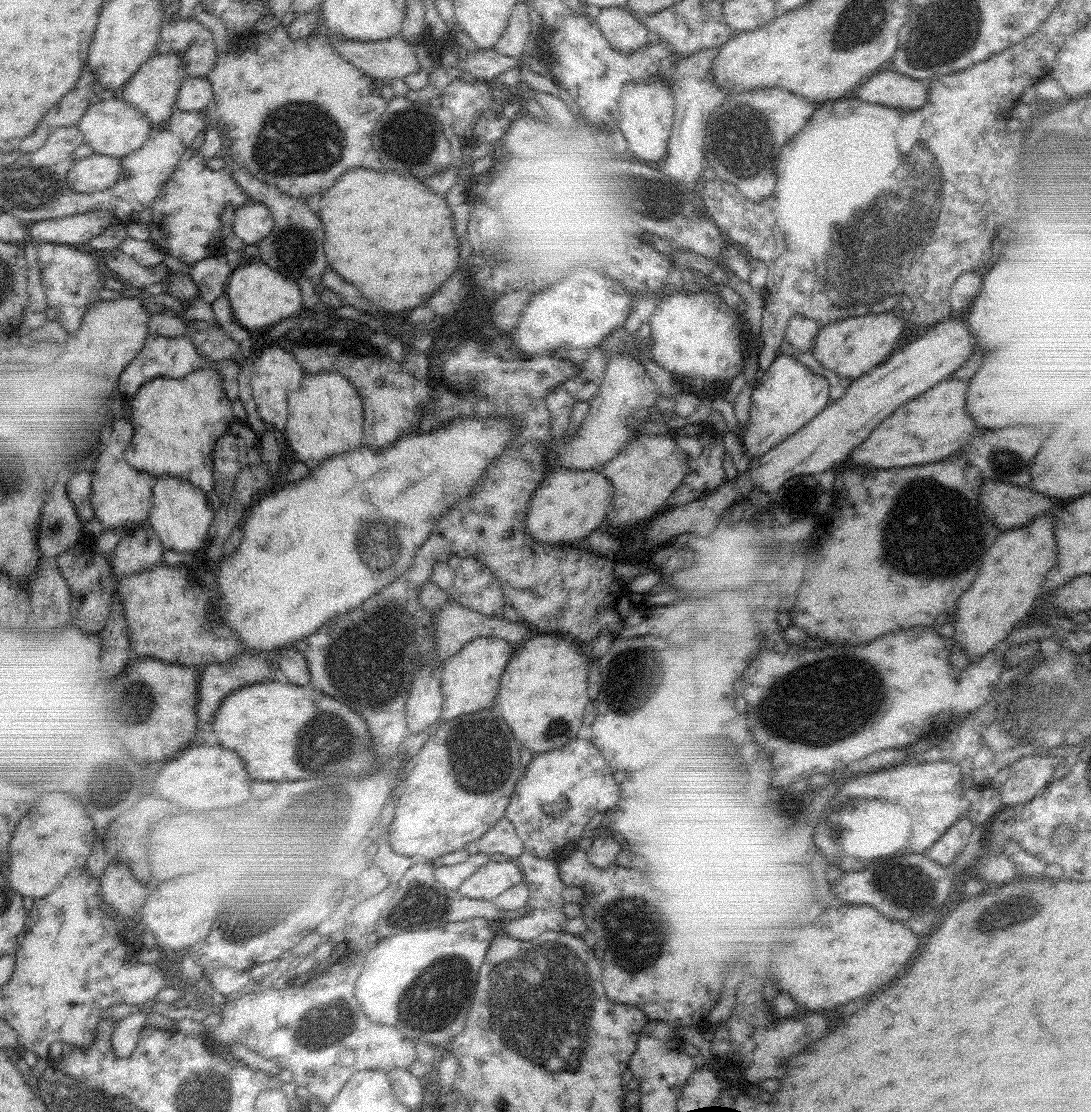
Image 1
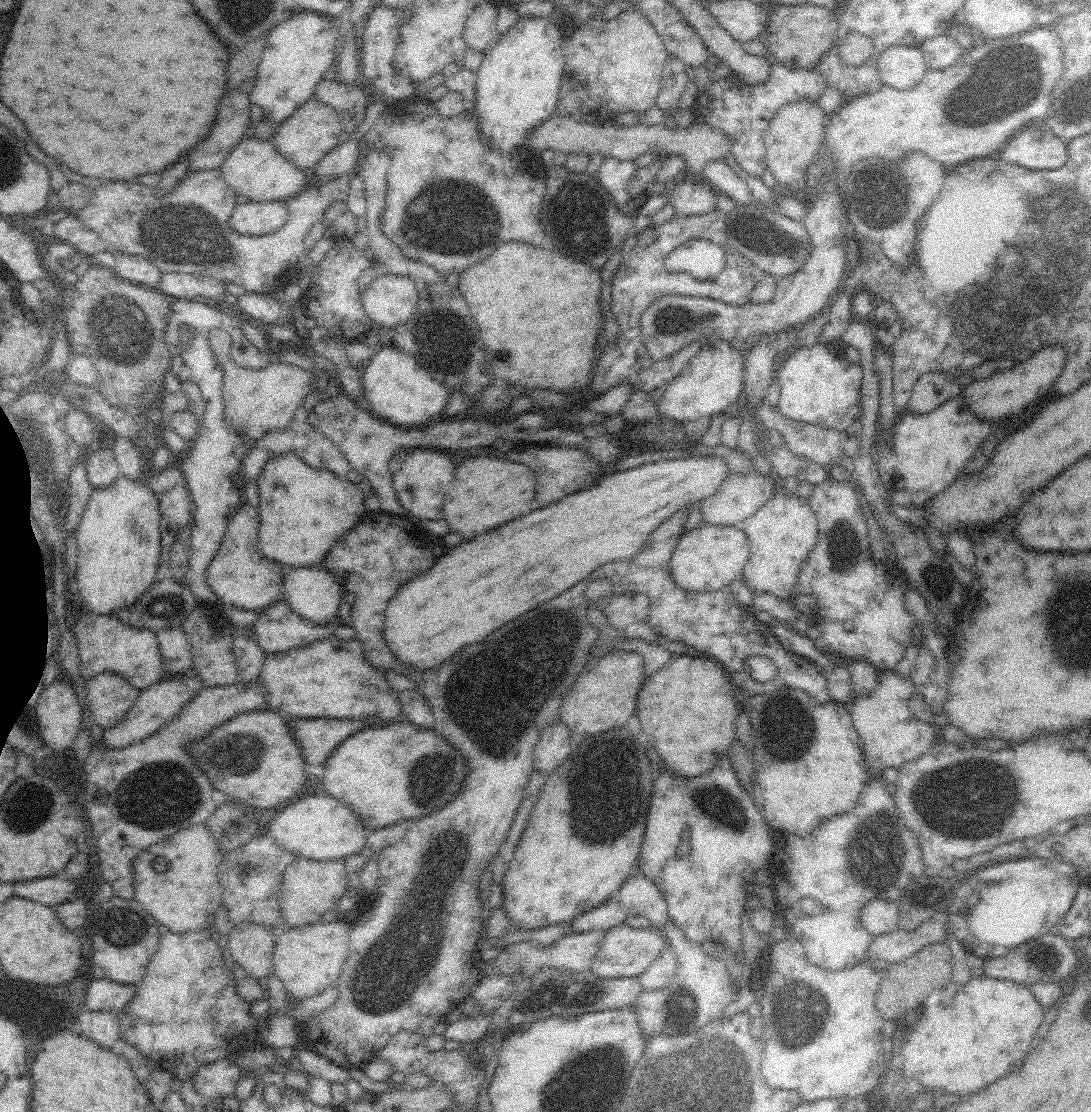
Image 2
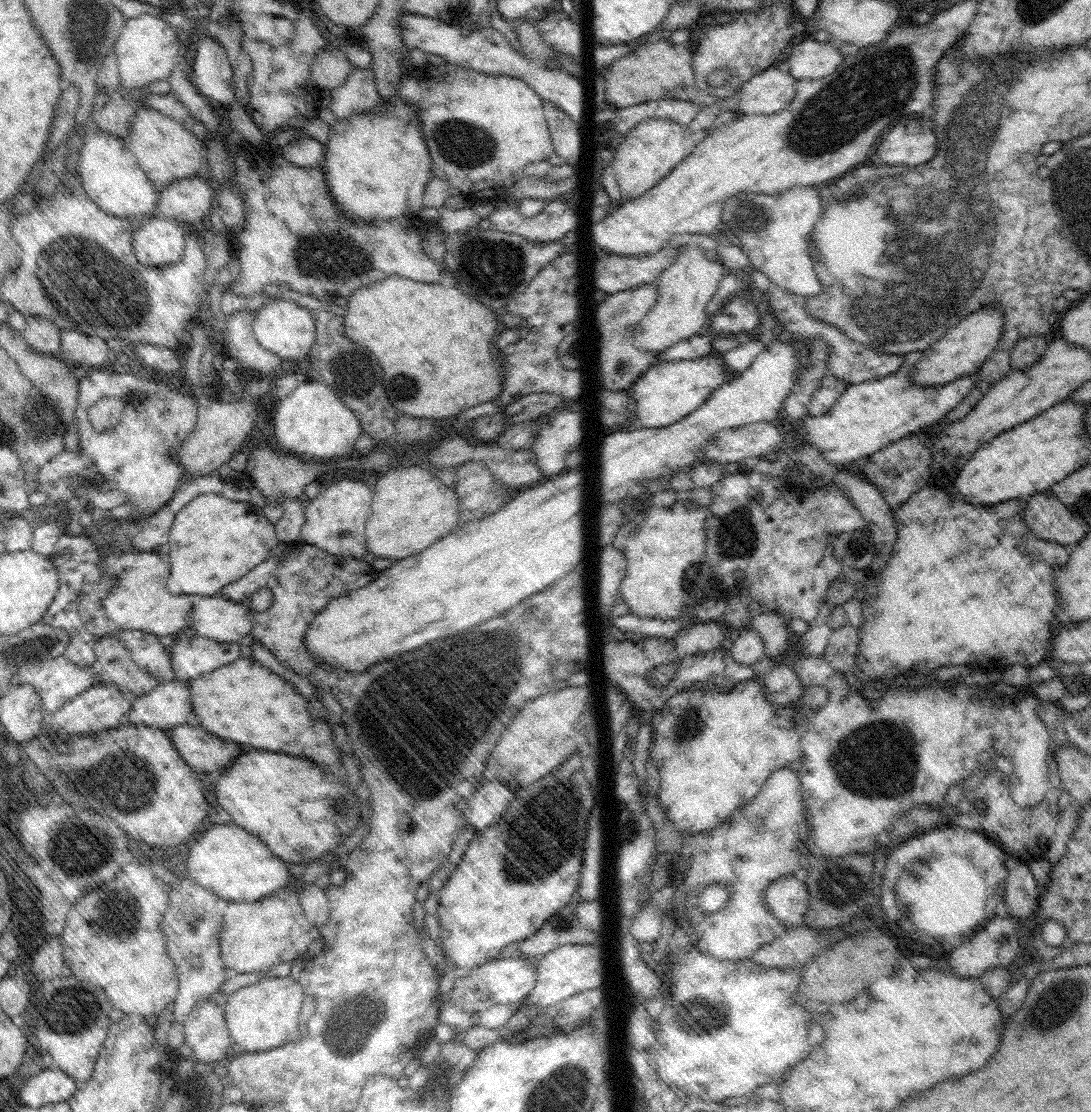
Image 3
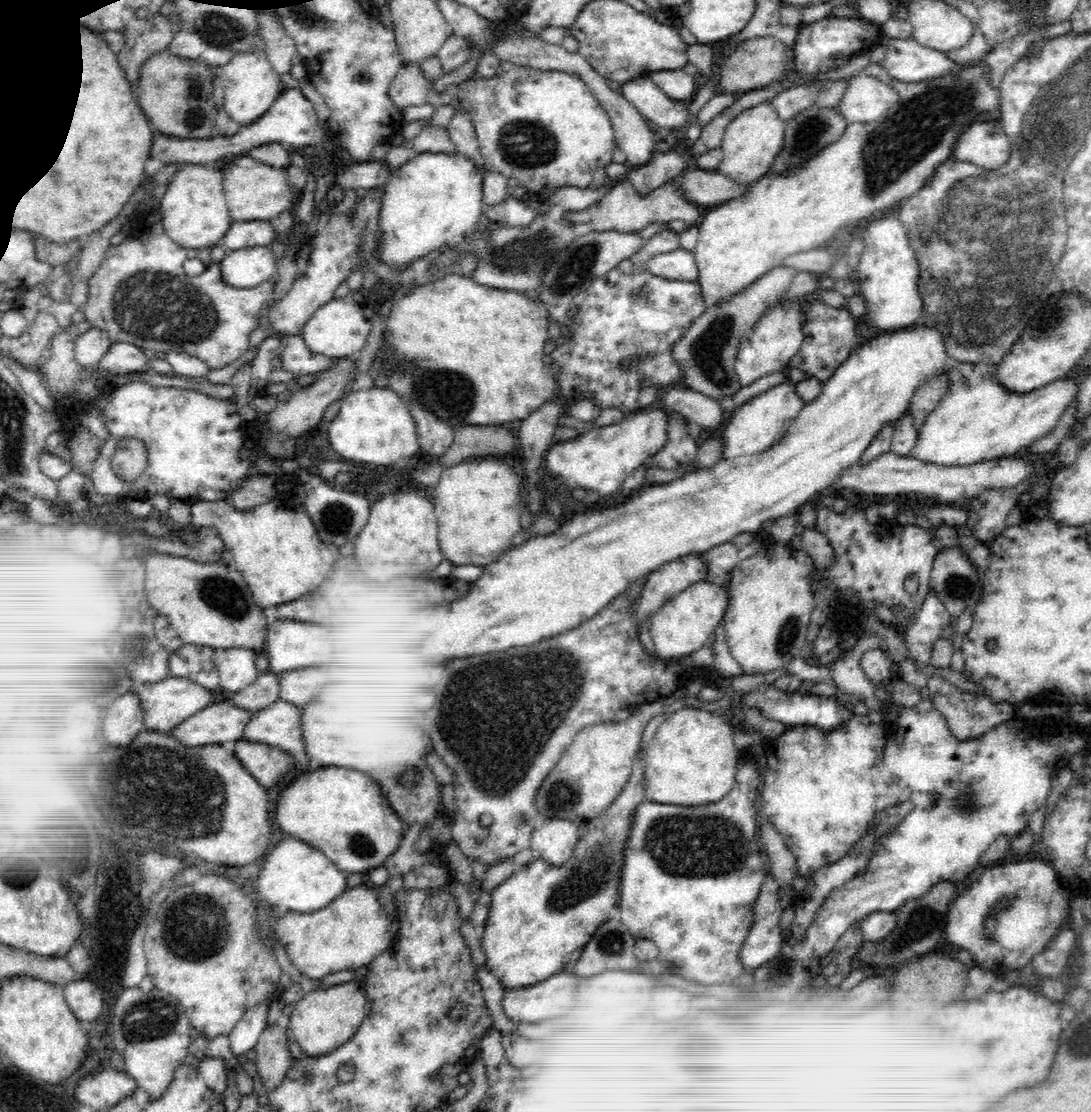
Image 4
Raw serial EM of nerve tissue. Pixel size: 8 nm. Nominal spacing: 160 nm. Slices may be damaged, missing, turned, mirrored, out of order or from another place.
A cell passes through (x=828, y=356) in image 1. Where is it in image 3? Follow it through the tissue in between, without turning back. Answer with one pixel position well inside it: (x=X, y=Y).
(x=962, y=352)

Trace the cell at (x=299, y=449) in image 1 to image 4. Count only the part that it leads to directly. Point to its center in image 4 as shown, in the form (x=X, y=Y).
(x=477, y=503)

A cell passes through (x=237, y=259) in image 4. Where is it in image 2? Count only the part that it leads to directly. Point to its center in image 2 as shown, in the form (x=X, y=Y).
(x=252, y=218)

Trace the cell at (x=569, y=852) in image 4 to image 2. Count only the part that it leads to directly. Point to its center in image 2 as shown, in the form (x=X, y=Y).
(x=553, y=747)

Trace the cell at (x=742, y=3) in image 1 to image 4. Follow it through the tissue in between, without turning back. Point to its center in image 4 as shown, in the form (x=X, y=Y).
(x=867, y=100)

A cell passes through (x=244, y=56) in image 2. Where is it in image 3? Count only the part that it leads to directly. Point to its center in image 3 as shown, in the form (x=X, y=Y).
(x=62, y=126)

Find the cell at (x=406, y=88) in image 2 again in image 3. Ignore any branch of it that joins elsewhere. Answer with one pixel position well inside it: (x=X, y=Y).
(x=212, y=77)

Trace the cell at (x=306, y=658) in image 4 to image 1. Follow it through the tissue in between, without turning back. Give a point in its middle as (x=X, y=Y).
(x=180, y=515)

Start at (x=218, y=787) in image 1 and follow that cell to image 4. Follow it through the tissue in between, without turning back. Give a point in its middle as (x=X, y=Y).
(x=295, y=876)

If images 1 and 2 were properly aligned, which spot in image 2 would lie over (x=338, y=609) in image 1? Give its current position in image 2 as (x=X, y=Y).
(x=476, y=648)

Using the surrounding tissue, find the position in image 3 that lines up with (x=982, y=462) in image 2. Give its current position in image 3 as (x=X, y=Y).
(x=896, y=445)

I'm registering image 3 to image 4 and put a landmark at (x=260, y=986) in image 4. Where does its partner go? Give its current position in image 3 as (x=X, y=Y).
(x=185, y=977)

